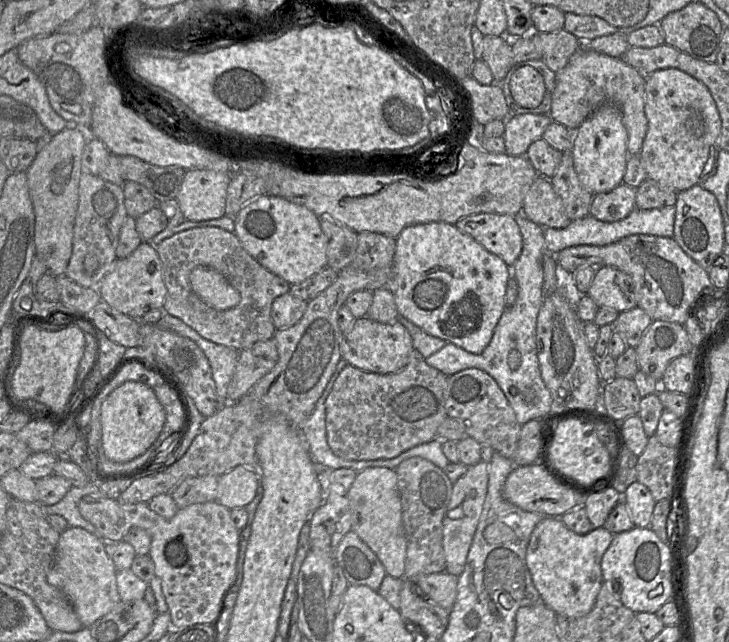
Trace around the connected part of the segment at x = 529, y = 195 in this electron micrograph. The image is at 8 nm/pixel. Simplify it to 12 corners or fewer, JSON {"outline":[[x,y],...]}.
{"outline":[[551,181],[527,190],[522,213],[543,228],[571,223]]}

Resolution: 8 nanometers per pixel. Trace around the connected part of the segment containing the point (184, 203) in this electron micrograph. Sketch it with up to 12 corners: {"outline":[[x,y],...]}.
{"outline":[[186,170],[176,197],[186,220],[226,215],[229,173]]}

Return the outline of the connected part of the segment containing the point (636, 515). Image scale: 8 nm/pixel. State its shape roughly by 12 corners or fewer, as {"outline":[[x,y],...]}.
{"outline":[[634,482],[623,494],[634,527],[649,527],[656,501]]}

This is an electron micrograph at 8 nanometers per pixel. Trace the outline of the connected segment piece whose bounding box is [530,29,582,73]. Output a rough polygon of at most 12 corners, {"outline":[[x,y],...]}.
{"outline":[[564,29],[530,34],[555,73],[582,44]]}

